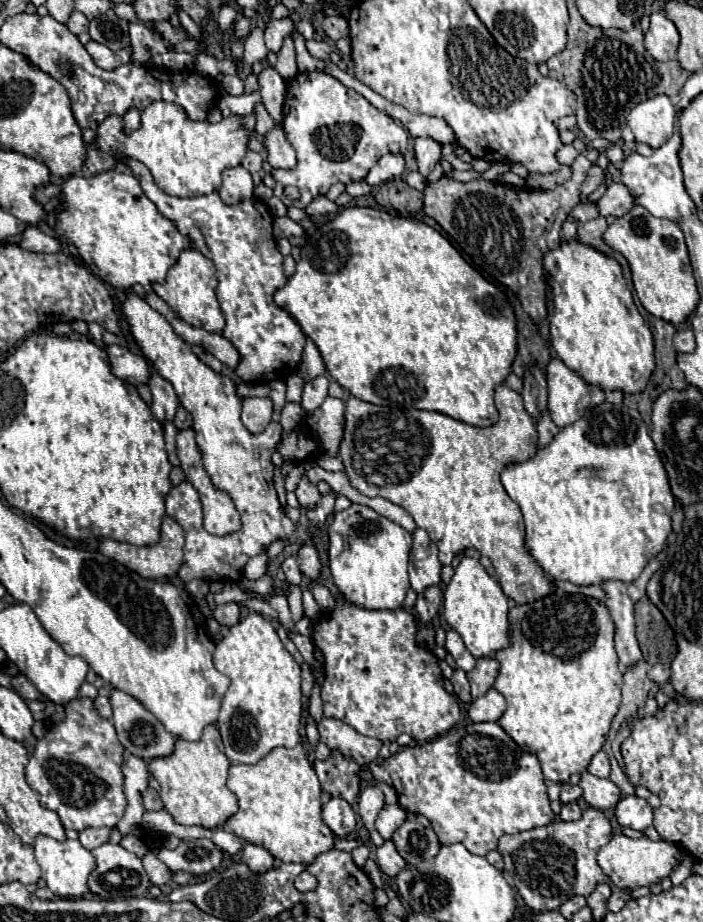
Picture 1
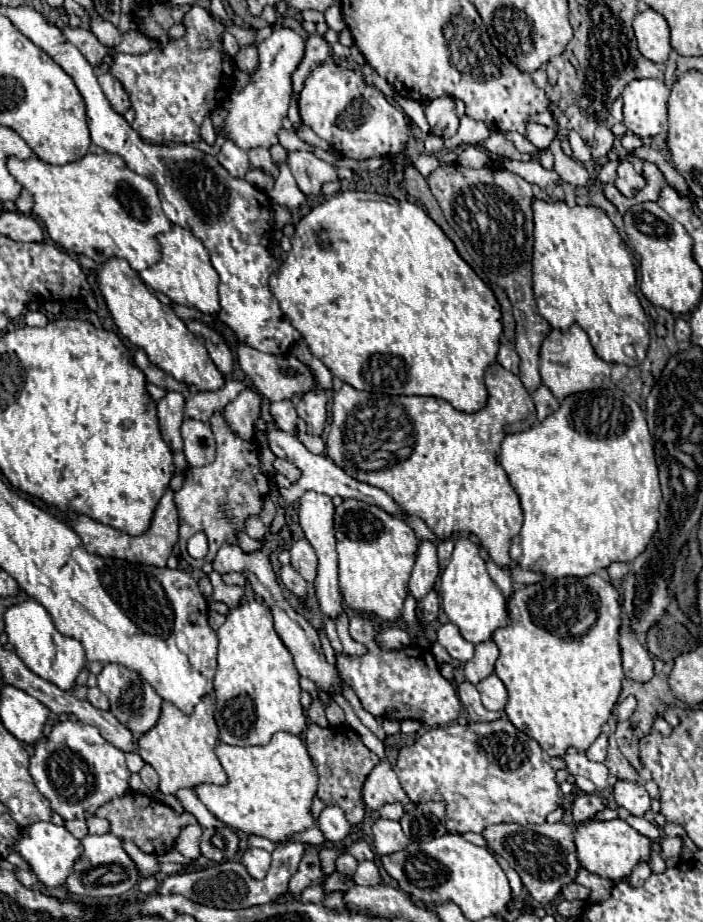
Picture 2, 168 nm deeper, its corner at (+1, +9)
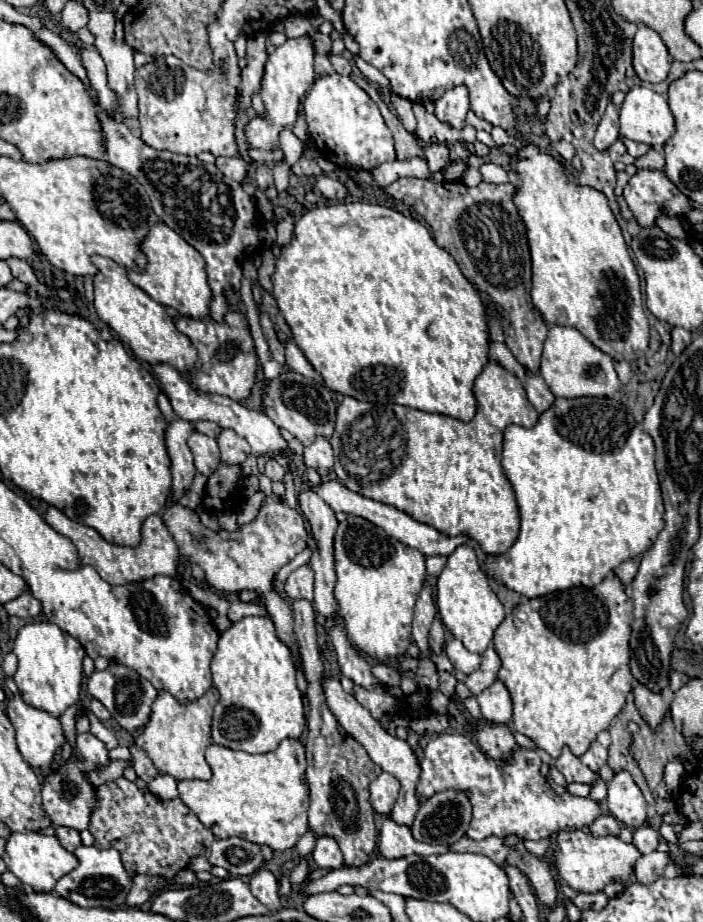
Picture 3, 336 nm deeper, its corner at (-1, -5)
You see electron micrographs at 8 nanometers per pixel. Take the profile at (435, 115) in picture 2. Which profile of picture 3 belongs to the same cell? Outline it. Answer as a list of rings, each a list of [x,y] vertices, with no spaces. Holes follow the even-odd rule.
[[[465,86],[451,88],[449,92],[445,92],[441,100],[435,102],[435,116],[455,130],[461,130],[465,126],[467,112],[469,112],[469,94]]]

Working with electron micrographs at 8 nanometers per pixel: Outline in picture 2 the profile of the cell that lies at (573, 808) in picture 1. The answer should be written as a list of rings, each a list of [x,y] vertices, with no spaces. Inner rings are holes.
[[[581,794],[573,802],[573,818],[575,818],[575,822],[591,820],[601,810],[605,810],[605,804],[603,804],[603,798],[599,794]]]

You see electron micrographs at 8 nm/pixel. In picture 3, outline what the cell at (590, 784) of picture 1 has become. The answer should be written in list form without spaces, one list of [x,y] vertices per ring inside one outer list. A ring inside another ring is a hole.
[[[563,748],[561,756],[555,762],[557,770],[565,776],[565,780],[571,782],[579,782],[579,784],[595,784],[597,782],[597,774],[591,772],[585,764],[581,764],[581,760],[577,756],[571,754],[569,748]]]

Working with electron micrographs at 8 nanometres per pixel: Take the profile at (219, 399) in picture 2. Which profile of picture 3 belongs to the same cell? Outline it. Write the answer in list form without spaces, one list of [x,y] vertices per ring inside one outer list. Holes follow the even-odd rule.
[[[209,420],[195,422],[195,430],[201,432],[201,434],[205,434],[205,436],[211,436],[211,438],[217,438],[219,432],[221,432],[221,428],[215,422],[209,422]]]

